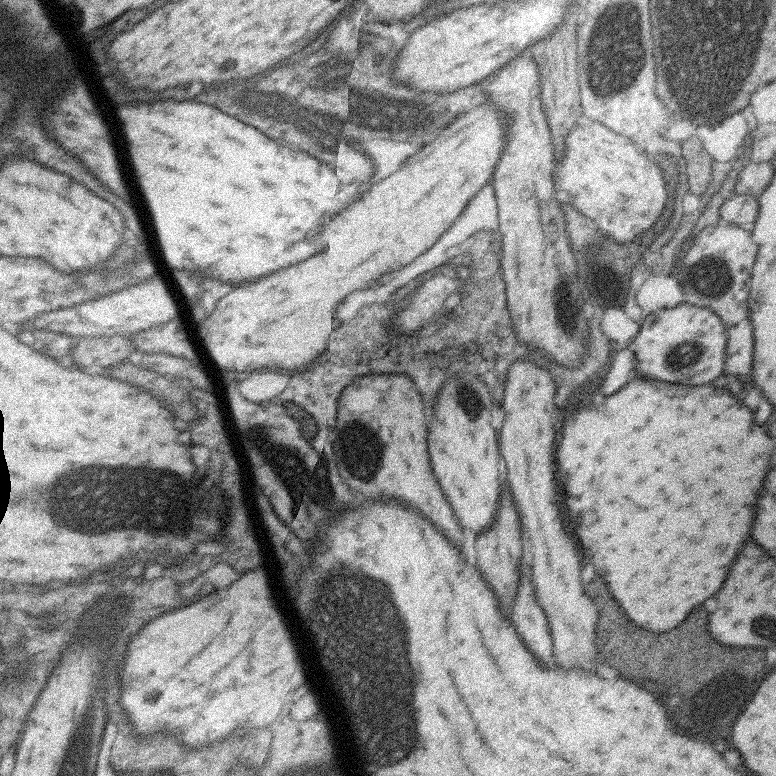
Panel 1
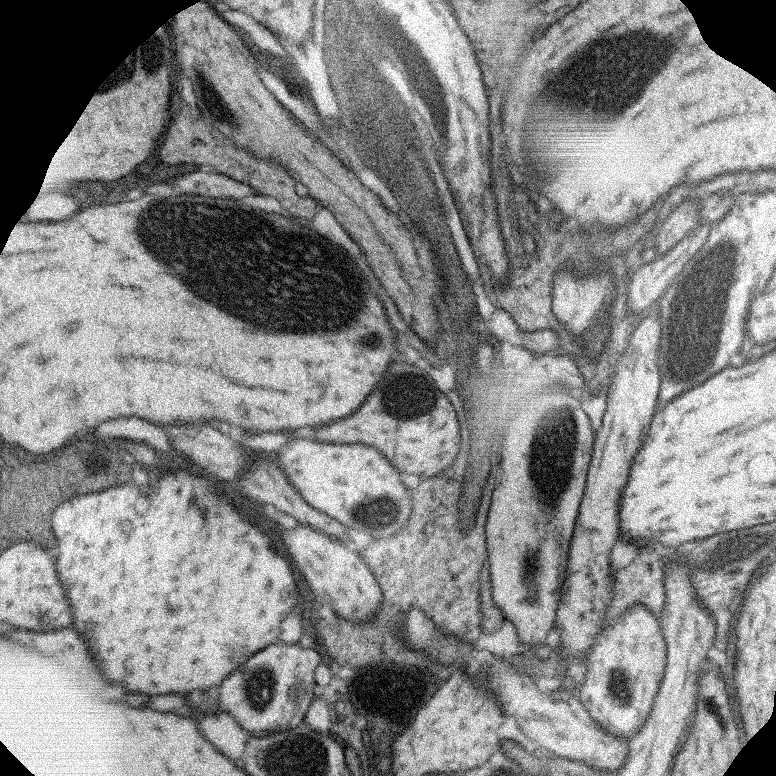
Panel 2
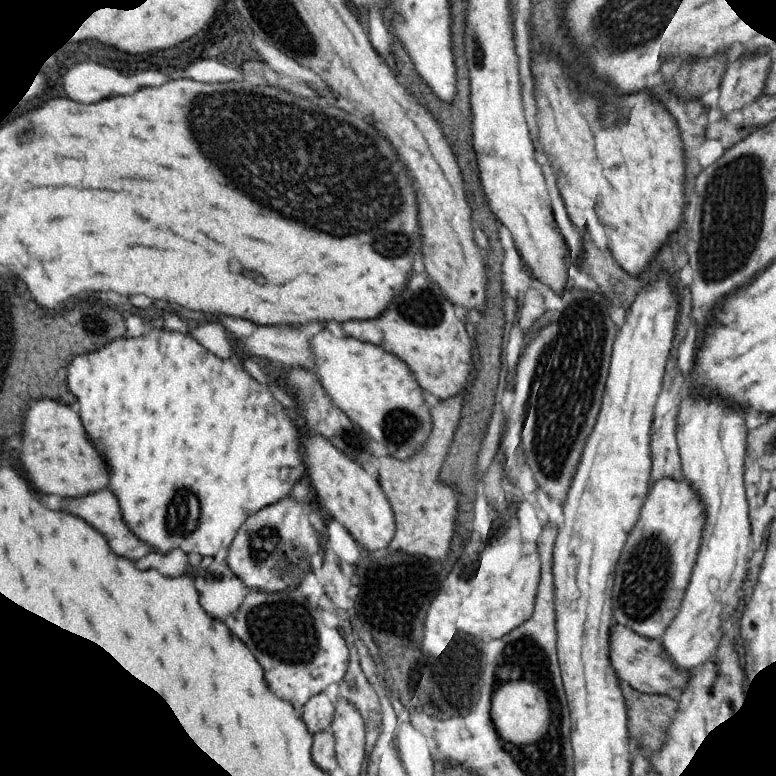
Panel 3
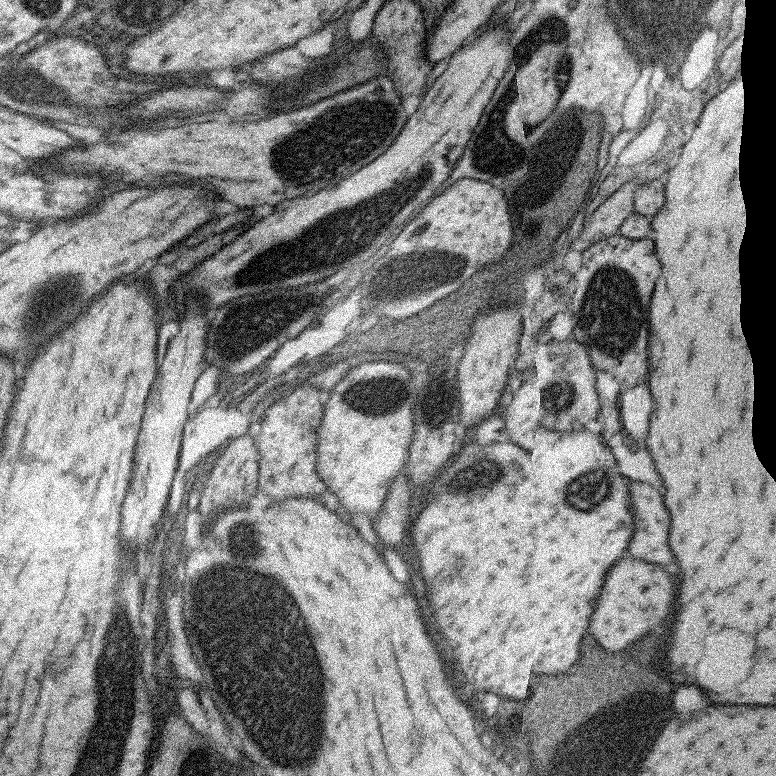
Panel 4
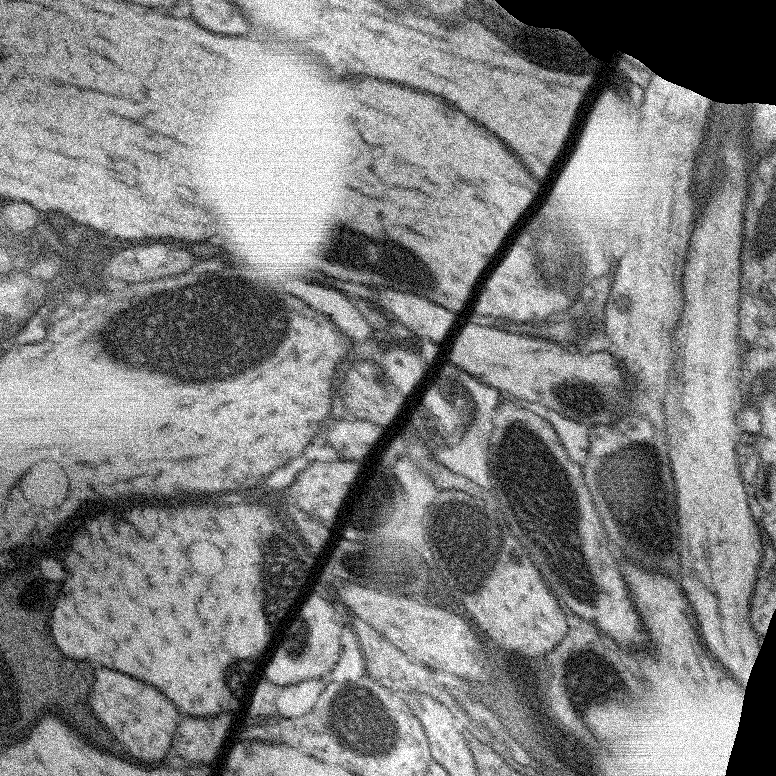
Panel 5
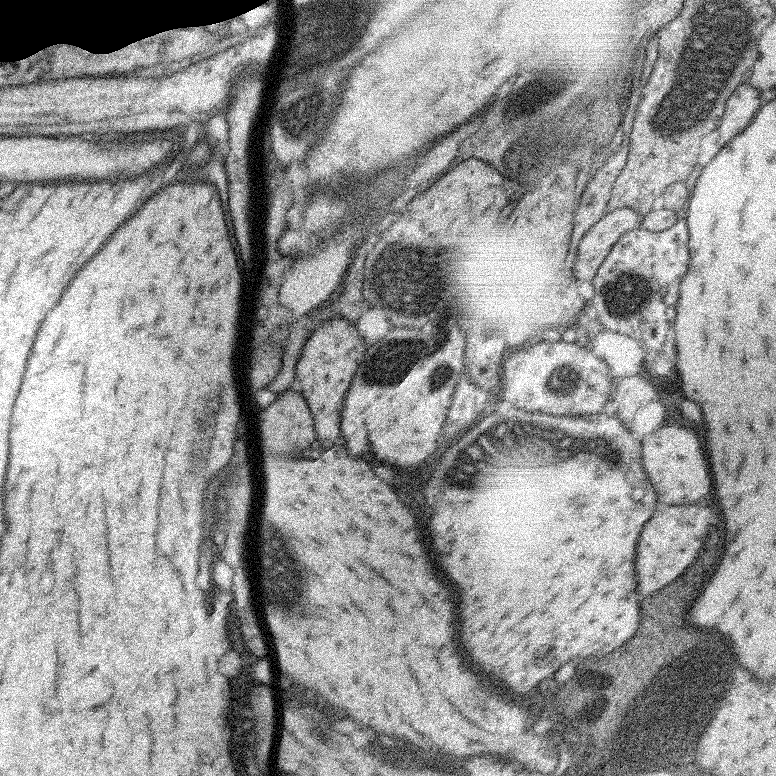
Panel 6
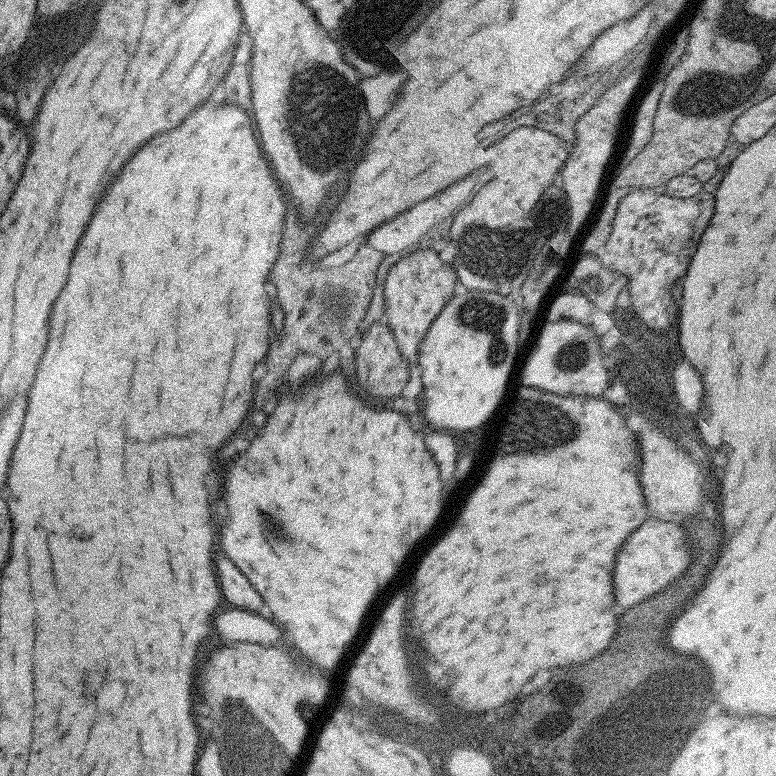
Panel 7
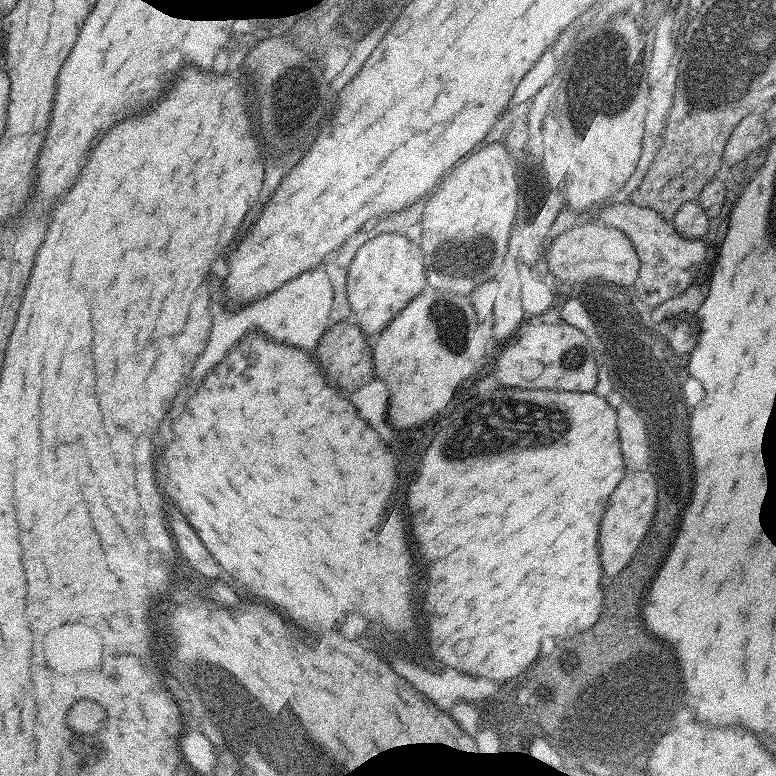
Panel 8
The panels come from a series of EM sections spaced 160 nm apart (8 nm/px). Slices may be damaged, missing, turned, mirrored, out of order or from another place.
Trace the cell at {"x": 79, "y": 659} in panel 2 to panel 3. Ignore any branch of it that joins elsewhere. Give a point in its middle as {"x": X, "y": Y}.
{"x": 100, "y": 509}

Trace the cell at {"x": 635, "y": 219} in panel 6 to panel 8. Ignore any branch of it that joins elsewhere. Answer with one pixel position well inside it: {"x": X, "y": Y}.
{"x": 612, "y": 258}

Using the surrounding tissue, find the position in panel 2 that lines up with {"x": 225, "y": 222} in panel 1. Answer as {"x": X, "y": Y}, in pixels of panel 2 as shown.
{"x": 650, "y": 469}

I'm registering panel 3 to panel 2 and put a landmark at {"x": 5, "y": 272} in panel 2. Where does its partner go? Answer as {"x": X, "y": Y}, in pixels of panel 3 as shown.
{"x": 16, "y": 151}

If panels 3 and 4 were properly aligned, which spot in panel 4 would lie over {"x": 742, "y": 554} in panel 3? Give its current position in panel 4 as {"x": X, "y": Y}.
{"x": 274, "y": 91}

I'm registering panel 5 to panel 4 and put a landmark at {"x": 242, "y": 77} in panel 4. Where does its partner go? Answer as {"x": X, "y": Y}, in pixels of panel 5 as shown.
{"x": 722, "y": 446}

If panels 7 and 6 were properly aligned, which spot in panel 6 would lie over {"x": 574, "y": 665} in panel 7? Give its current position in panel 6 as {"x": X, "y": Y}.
{"x": 594, "y": 656}

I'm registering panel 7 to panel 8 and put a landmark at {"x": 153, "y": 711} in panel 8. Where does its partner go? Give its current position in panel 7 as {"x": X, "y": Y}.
{"x": 162, "y": 745}

